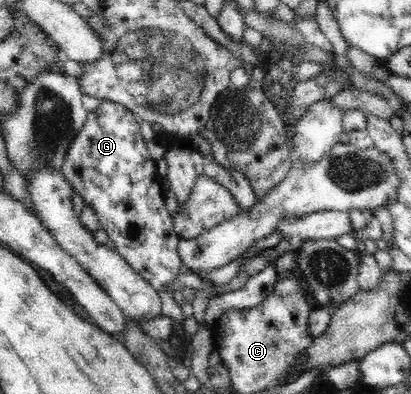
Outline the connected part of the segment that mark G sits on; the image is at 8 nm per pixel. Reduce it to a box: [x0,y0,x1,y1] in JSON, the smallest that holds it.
[61,100,185,323]

